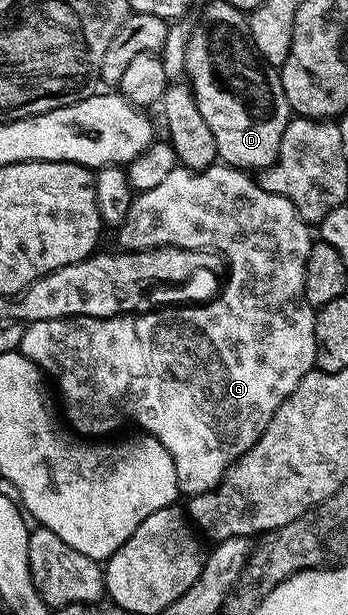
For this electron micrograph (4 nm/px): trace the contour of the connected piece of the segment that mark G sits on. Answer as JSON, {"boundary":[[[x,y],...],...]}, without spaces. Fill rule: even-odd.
{"boundary":[[[215,165],[205,167],[202,171],[189,171],[187,167],[175,166],[174,171],[168,173],[168,177],[164,177],[164,181],[160,181],[160,185],[156,185],[156,189],[146,190],[135,196],[129,207],[128,217],[117,228],[116,235],[118,235],[119,241],[117,244],[121,250],[127,251],[176,247],[191,248],[193,251],[212,251],[225,258],[232,257],[232,275],[225,276],[227,279],[226,284],[222,287],[222,296],[214,298],[211,303],[206,303],[203,307],[170,307],[167,311],[151,310],[150,313],[154,317],[154,323],[150,323],[150,335],[154,335],[154,363],[146,363],[146,367],[138,367],[138,363],[134,363],[134,359],[138,359],[138,355],[142,355],[142,351],[146,351],[146,347],[150,347],[150,343],[138,343],[138,335],[142,335],[142,331],[146,331],[146,327],[142,327],[142,323],[130,323],[130,327],[122,327],[122,323],[110,323],[110,327],[114,327],[114,331],[106,331],[106,323],[102,323],[102,331],[98,331],[98,323],[68,323],[65,319],[36,321],[24,333],[20,344],[22,355],[42,368],[43,372],[52,380],[57,398],[60,400],[61,414],[64,416],[65,422],[79,436],[110,437],[115,434],[113,431],[117,427],[122,427],[125,423],[139,423],[142,426],[139,428],[145,434],[156,437],[156,441],[160,441],[160,445],[164,445],[164,449],[168,449],[168,453],[172,457],[172,465],[176,465],[178,489],[183,496],[193,497],[205,491],[212,491],[218,486],[218,482],[226,476],[227,471],[237,463],[238,458],[244,453],[248,453],[248,449],[252,449],[252,445],[256,445],[256,441],[264,433],[268,421],[272,421],[276,409],[280,409],[280,405],[290,396],[292,389],[296,389],[296,385],[300,385],[300,381],[308,372],[315,370],[315,308],[310,306],[304,293],[304,269],[312,242],[310,231],[311,228],[308,224],[296,213],[292,201],[268,193],[264,188],[259,187],[247,172],[239,168]],[[130,331],[134,331],[134,343],[118,343],[118,339],[126,339],[126,335],[130,335]]]}

